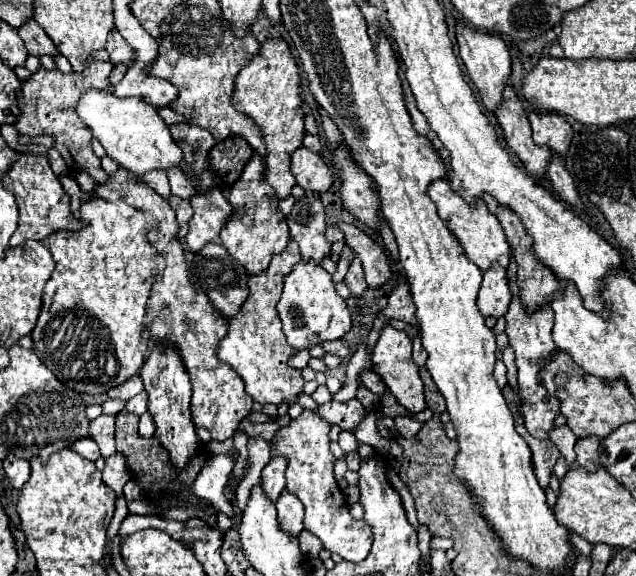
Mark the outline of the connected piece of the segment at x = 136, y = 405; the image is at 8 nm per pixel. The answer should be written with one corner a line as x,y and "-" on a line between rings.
144,390
127,402
126,409
129,410
129,412
133,412
133,414
137,414
137,416
141,416
141,414
147,410
147,403
148,394

